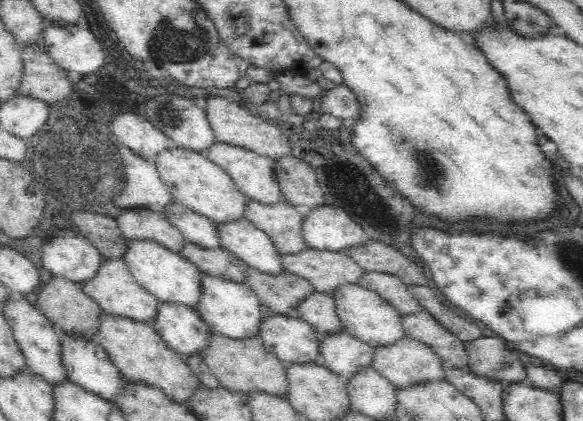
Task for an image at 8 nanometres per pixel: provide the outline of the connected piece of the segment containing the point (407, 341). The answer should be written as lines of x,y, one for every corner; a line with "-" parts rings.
404,334
392,343
373,346
373,354
369,366
380,372
384,379
387,379
398,389
410,384
419,384
426,380
444,378
442,363
444,361
427,343

